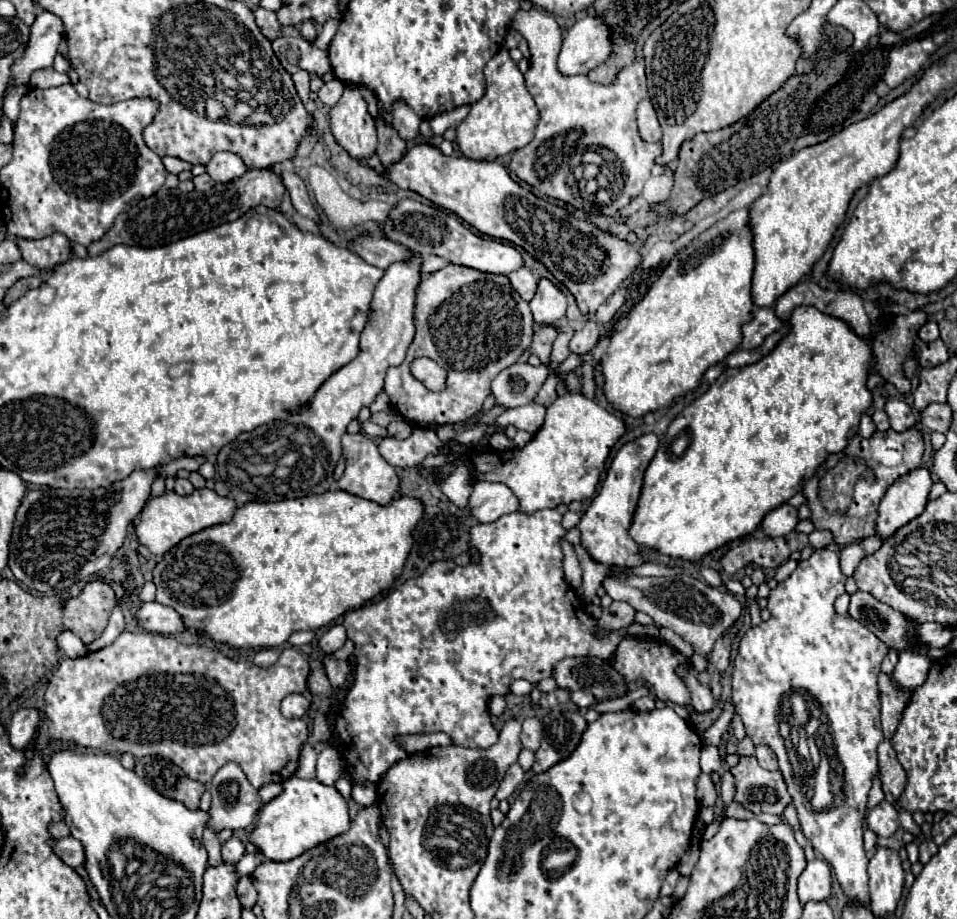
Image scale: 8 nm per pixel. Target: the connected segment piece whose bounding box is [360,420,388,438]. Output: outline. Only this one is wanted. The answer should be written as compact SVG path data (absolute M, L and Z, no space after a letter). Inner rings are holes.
M370 420L362 422L360 426L362 426L364 434L368 434L368 436L372 436L372 438L376 438L376 436L380 436L380 438L386 438L386 436L388 436L386 428L380 428L380 426L376 426L376 424L374 424L374 422L370 422Z

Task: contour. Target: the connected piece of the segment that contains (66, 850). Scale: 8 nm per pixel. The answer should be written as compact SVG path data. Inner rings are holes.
M72 836L68 838L62 838L62 840L56 840L54 842L54 854L66 862L68 866L76 868L76 866L82 866L84 864L84 848L78 840L74 840Z

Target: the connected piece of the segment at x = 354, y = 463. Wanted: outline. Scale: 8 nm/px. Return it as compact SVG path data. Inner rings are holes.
M344 434L342 436L342 452L344 452L344 458L346 458L346 470L344 470L342 478L338 480L338 488L346 490L354 496L372 500L380 506L388 506L394 500L394 494L398 492L400 478L396 474L394 466L390 466L380 456L374 440L368 438L368 436L362 436L362 434Z

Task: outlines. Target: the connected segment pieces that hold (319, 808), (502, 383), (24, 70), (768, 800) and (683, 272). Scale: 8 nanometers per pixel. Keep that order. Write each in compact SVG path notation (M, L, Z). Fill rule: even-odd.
M292 776L288 778L284 784L284 790L282 794L278 794L276 798L272 798L270 802L266 802L258 816L256 816L256 822L254 822L254 828L248 830L248 842L260 852L264 854L266 860L272 860L272 862L288 862L300 854L304 854L306 850L342 834L348 830L350 826L350 816L348 816L348 804L346 800L342 798L342 794L334 788L334 786L324 786L316 780L304 780L304 778L298 778L298 776Z
M570 354L558 368L550 368L546 364L530 366L526 362L516 362L492 380L492 396L504 410L530 404L550 374L570 372L578 368L580 362L582 358L578 354Z
M42 12L30 28L30 42L26 46L24 56L12 66L10 84L28 84L30 74L34 70L52 66L52 60L58 54L62 34L62 20L54 14Z
M740 756L740 762L730 768L732 776L734 776L734 800L738 804L742 804L746 810L760 814L760 812L768 812L768 814L778 814L782 816L786 806L792 804L790 792L786 788L786 782L782 778L780 770L766 770L762 766L758 766L758 760L754 756Z
M748 208L730 212L714 228L694 238L682 248L672 262L664 268L658 280L650 286L648 294L628 314L626 324L610 336L608 348L600 360L600 372L604 376L602 392L608 404L626 416L642 418L648 412L670 406L678 396L684 396L700 386L704 372L728 358L742 342L740 326L748 322L754 310L750 286L754 272L752 232L748 228Z

